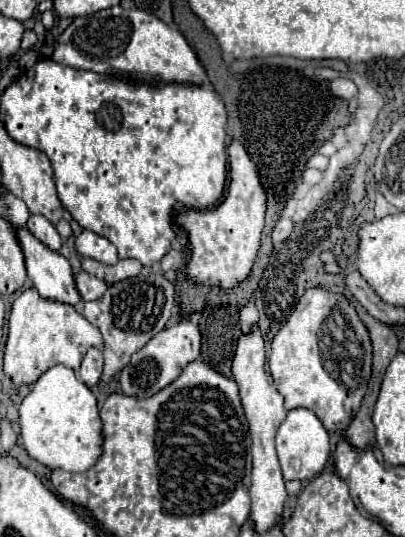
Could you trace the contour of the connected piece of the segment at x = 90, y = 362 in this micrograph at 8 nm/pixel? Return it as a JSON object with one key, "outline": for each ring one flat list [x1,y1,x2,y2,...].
{"outline":[[90,348,86,354,84,354,84,360,82,360,82,366,80,366,80,380,86,384,86,386,94,386,98,384,100,376,102,376,102,350,100,348]]}

